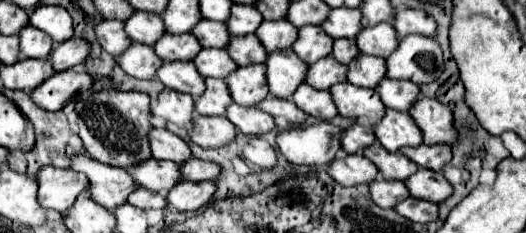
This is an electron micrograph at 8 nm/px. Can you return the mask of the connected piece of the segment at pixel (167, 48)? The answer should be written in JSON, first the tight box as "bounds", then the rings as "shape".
{"bounds":[153,33,203,61],"shape":[[[167,33],[167,35],[163,35],[163,39],[159,39],[159,43],[153,45],[153,49],[163,61],[193,61],[195,55],[203,47],[191,33],[187,33],[187,35]]]}

